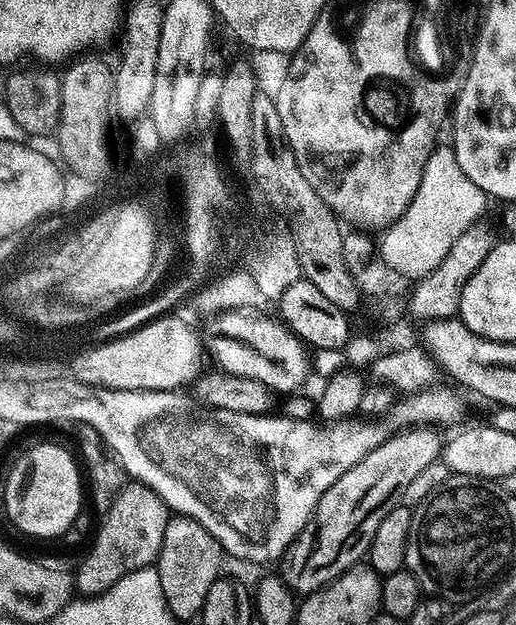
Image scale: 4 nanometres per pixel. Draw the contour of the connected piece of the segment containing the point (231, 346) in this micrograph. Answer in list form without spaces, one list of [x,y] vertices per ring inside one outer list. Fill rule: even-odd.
[[[248,311],[226,312],[215,318],[216,338],[210,353],[216,356],[221,370],[266,383],[276,395],[292,395],[310,377],[310,359],[299,337],[279,320],[270,317],[251,317]]]

